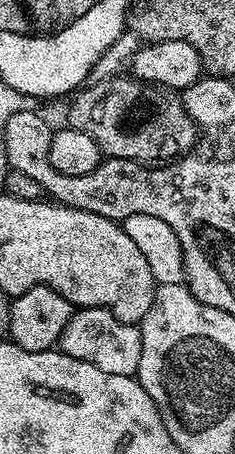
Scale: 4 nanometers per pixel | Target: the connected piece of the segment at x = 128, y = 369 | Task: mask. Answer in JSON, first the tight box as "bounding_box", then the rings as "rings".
{"bounding_box":[59,306,141,376],"rings":[[[86,306],[73,313],[67,328],[63,328],[59,349],[67,356],[75,356],[75,360],[103,368],[103,372],[111,372],[115,376],[133,376],[139,368],[141,332],[134,323],[121,322],[103,306]]]}

